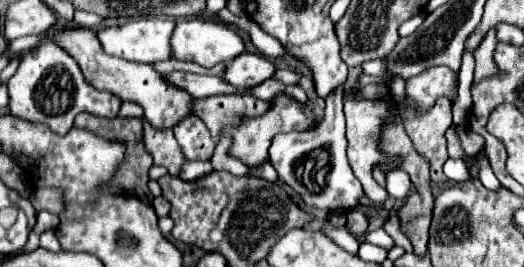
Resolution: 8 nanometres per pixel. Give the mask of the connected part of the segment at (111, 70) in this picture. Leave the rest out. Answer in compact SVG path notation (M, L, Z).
M62 29L52 35L52 41L76 59L76 63L80 65L80 69L84 73L84 79L92 87L110 91L124 101L140 103L144 107L144 115L152 127L156 127L156 129L174 127L180 119L184 119L190 113L192 97L186 91L180 91L180 89L174 89L172 85L168 85L162 79L162 75L156 73L146 63L134 63L134 61L124 61L124 59L106 55L102 51L102 45L98 43L98 37L94 31L90 31L90 29Z

